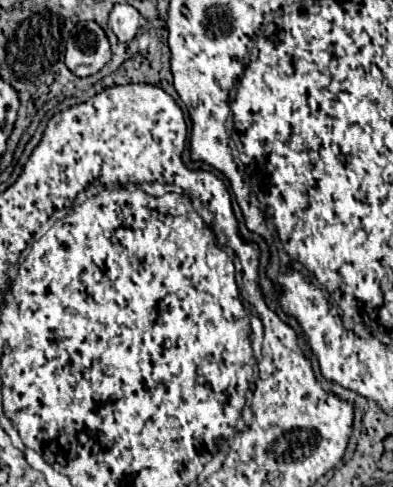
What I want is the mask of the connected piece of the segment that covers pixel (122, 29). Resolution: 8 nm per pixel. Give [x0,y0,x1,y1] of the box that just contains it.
[109,4,143,42]

